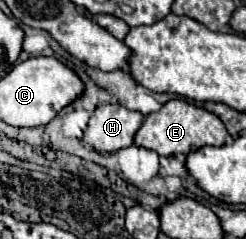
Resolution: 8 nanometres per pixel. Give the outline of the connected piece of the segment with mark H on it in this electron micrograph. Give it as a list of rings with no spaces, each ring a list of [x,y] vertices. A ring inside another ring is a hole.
[[[98,105],[84,131],[84,141],[96,151],[120,151],[134,143],[144,115],[120,105]]]

